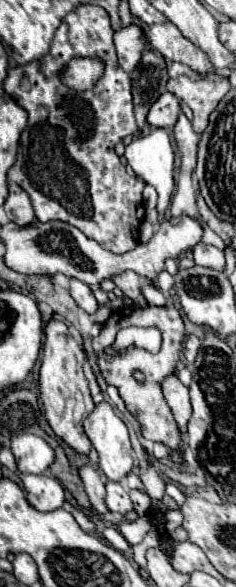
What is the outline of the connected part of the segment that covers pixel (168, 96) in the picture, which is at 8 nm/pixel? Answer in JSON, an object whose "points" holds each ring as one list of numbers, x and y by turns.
{"points":[[165,92,159,96,159,100,151,106,147,114,147,122,153,128,169,128,177,122,177,116,181,114,181,104,179,98,173,96,171,92]]}

